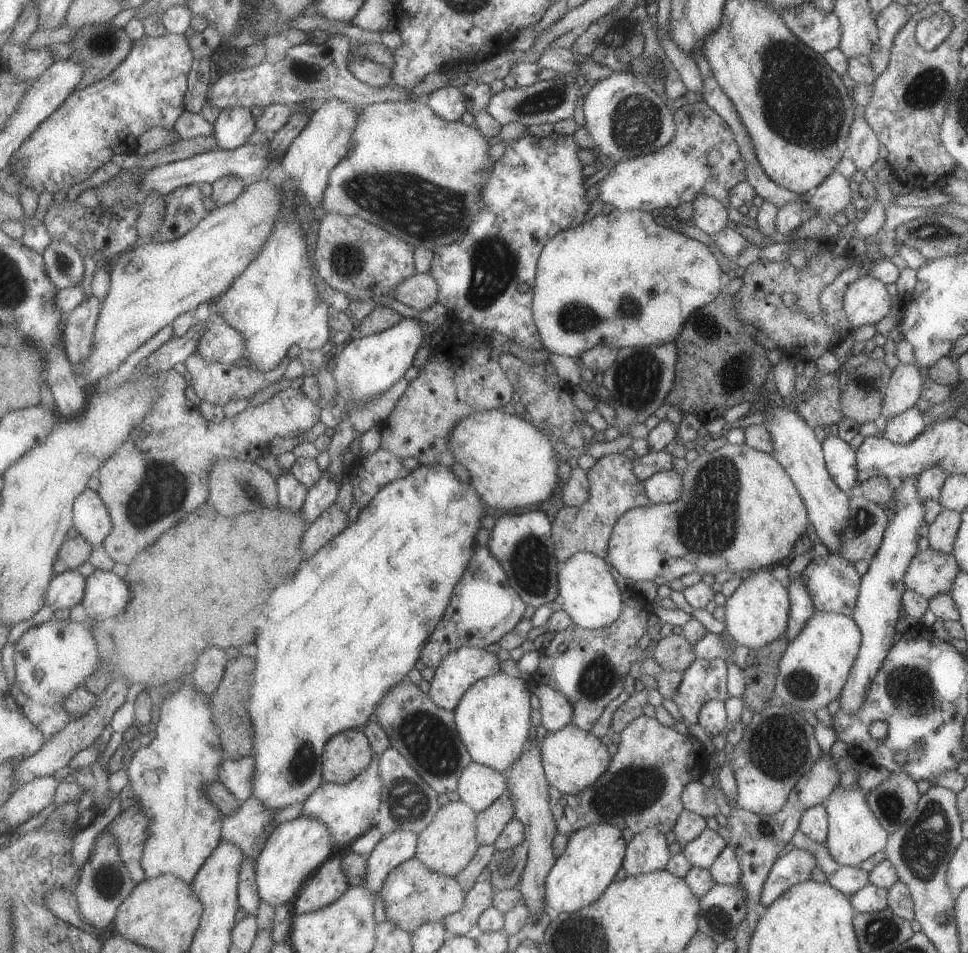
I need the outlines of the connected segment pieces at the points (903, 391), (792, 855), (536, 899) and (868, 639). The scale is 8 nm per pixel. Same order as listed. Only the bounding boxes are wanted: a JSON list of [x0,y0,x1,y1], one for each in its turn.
[[875,362,923,435],[759,848,819,906],[506,741,560,919],[839,477,925,714]]

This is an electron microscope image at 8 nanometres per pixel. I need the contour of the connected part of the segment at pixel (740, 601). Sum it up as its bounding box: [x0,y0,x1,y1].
[724,569,790,650]

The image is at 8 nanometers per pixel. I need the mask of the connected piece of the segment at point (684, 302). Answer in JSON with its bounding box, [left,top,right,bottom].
[534,209,723,357]

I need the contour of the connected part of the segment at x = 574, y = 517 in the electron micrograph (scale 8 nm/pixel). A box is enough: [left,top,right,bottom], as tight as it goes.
[554,453,652,564]

